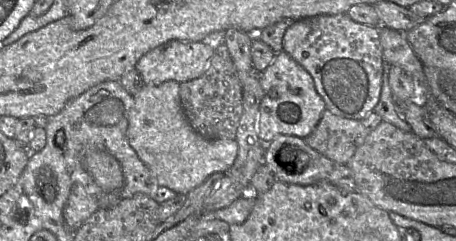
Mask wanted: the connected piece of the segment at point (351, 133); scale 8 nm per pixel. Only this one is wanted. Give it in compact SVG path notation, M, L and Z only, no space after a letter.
M326 109L315 129L303 139L327 158L347 164L368 134L360 120L341 117Z

